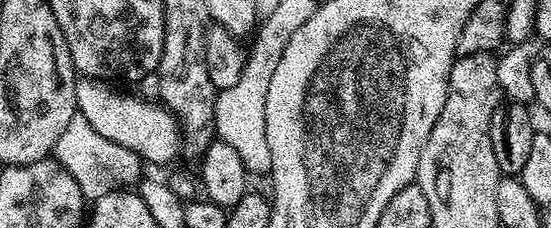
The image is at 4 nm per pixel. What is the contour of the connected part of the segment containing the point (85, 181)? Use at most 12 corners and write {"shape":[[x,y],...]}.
{"shape":[[78,110],[54,159],[94,202],[141,179],[141,158]]}

